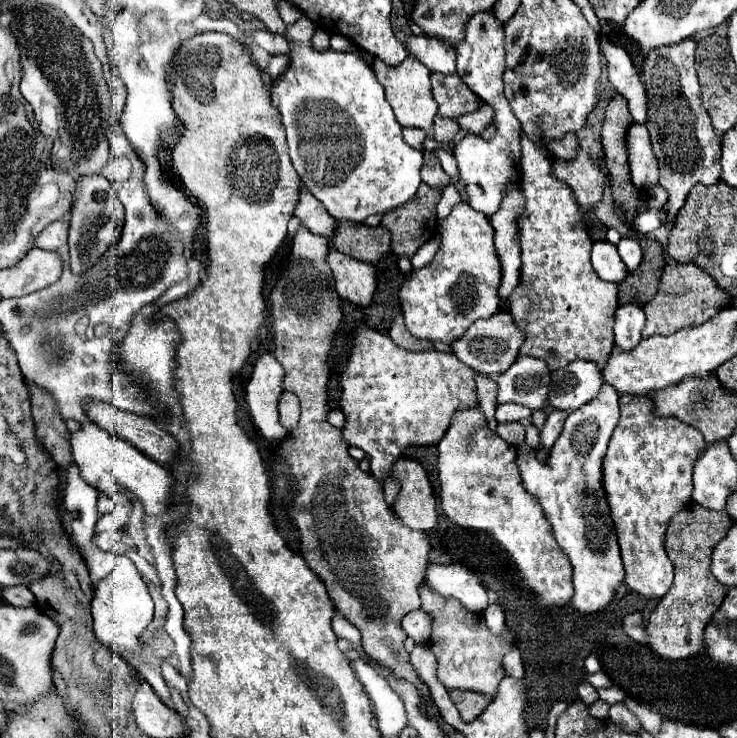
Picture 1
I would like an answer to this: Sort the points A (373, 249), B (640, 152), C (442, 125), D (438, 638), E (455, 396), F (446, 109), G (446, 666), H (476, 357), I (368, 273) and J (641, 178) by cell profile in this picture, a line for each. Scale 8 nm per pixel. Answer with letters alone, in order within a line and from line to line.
A
B J
C
D G
E
F
H
I

